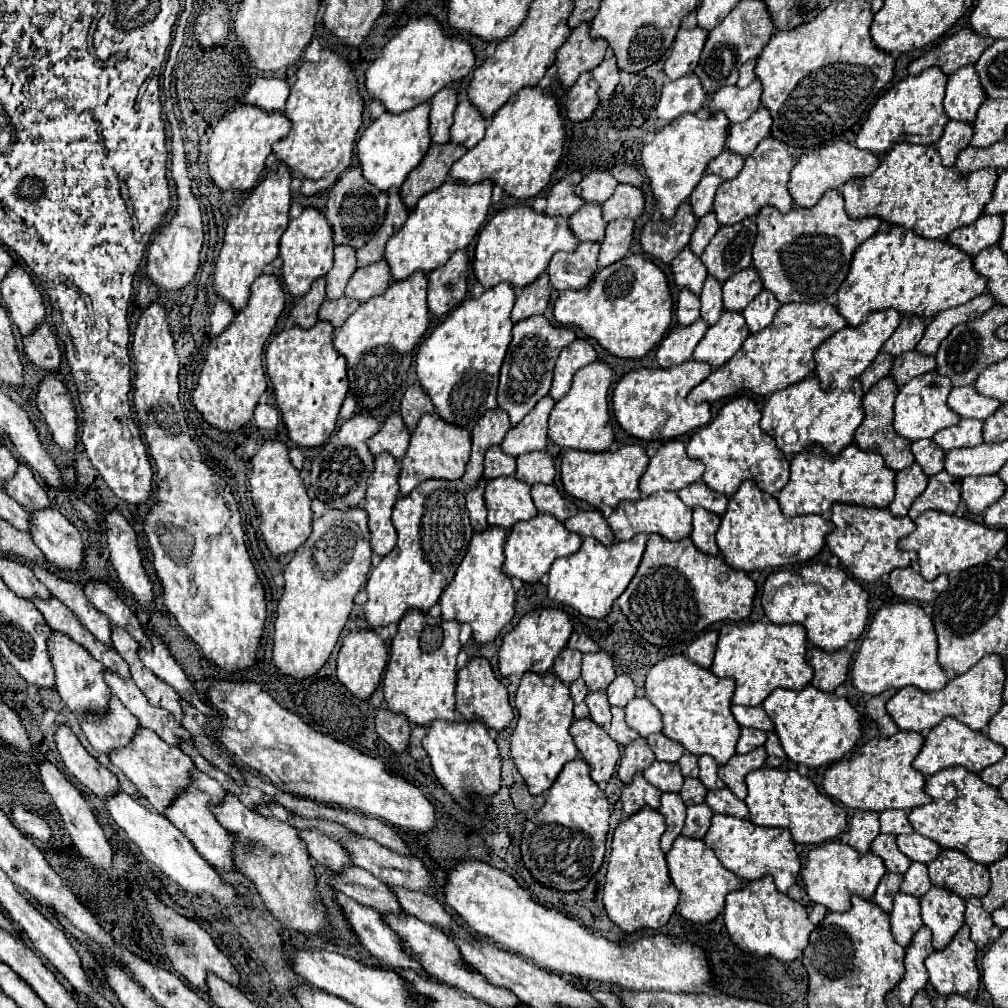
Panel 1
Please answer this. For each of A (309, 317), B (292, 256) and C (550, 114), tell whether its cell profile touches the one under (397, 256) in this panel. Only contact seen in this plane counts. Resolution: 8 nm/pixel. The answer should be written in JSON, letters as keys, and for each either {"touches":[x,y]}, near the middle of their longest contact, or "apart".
{"A":"apart","B":"apart","C":{"touches":[472,183]}}

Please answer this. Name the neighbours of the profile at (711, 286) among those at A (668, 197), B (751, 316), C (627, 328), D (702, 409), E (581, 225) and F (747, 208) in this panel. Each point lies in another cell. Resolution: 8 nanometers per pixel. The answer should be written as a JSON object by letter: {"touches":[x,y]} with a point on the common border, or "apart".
{"A":"apart","B":"apart","C":"apart","D":"apart","E":"apart","F":"apart"}

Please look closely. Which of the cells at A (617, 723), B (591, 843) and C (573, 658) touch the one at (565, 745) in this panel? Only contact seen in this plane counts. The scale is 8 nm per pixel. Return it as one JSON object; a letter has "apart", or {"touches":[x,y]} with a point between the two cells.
{"A":"apart","B":{"touches":[559,773]},"C":{"touches":[559,678]}}

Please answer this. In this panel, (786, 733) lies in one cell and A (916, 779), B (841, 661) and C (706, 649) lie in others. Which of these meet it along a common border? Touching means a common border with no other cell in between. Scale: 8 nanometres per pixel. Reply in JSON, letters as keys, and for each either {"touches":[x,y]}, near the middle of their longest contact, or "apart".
{"A":{"touches":[840,758]},"B":{"touches":[820,688]},"C":"apart"}

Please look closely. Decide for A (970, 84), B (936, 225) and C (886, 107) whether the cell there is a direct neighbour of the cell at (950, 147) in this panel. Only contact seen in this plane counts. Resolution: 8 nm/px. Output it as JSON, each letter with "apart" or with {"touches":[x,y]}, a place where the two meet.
{"A":{"touches":[960,120]},"B":{"touches":[940,158]},"C":{"touches":[942,133]}}

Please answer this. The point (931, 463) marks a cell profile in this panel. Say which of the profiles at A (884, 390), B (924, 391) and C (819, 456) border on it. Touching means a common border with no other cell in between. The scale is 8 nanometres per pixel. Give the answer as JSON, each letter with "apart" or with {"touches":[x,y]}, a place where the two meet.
{"A":{"touches":[912,452]},"B":{"touches":[922,439]},"C":"apart"}

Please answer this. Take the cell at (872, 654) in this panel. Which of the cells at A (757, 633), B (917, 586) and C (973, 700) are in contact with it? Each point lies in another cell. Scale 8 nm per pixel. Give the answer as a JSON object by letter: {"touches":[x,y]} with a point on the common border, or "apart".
{"A":"apart","B":{"touches":[913,601]},"C":{"touches":[922,688]}}

